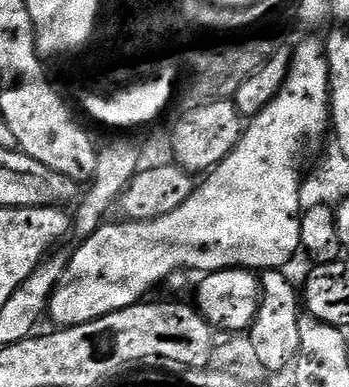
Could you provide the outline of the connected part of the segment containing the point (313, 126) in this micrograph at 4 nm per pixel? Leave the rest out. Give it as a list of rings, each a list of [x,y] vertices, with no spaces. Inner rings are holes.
[[[304,41],[301,43],[300,46],[297,47],[297,49],[294,49],[294,52],[292,53],[292,66],[288,68],[288,78],[282,83],[282,87],[278,91],[278,95],[274,95],[274,99],[267,105],[266,107],[262,107],[262,111],[259,113],[258,116],[251,118],[247,122],[246,128],[241,132],[240,135],[240,142],[238,142],[237,145],[230,151],[230,155],[226,155],[226,159],[222,159],[220,161],[220,164],[216,166],[215,169],[211,170],[203,178],[205,179],[204,182],[197,184],[195,188],[192,190],[192,194],[190,195],[190,199],[186,199],[186,203],[182,203],[182,207],[178,207],[174,211],[170,211],[166,215],[162,215],[161,217],[155,217],[153,221],[134,221],[131,219],[124,219],[120,221],[116,221],[111,225],[111,223],[105,223],[101,225],[100,229],[98,231],[94,231],[94,235],[90,235],[86,238],[86,240],[79,242],[75,247],[76,250],[71,250],[70,256],[68,258],[68,266],[66,267],[66,271],[62,275],[62,279],[58,283],[56,290],[54,291],[52,298],[50,299],[48,303],[48,311],[47,316],[49,318],[52,317],[52,325],[56,327],[67,327],[69,325],[81,325],[82,323],[90,323],[94,319],[98,319],[102,315],[110,315],[114,311],[118,311],[119,309],[125,309],[126,307],[130,307],[131,305],[139,305],[141,302],[145,300],[149,296],[148,293],[151,291],[152,288],[155,287],[156,284],[165,282],[169,276],[171,276],[172,273],[179,271],[179,270],[185,270],[185,271],[193,271],[192,269],[197,269],[197,274],[203,275],[205,273],[213,273],[214,271],[218,271],[219,269],[250,269],[253,271],[267,271],[270,269],[278,269],[283,270],[285,267],[284,265],[288,265],[292,261],[292,256],[295,255],[297,252],[298,254],[301,252],[302,246],[300,244],[300,218],[302,216],[301,208],[299,205],[299,191],[300,191],[300,184],[302,182],[302,174],[300,175],[300,164],[304,161],[304,145],[308,145],[311,143],[311,141],[316,141],[319,139],[320,136],[323,135],[324,132],[329,132],[330,129],[330,118],[332,116],[332,88],[330,87],[330,71],[328,70],[328,55],[327,52],[322,51],[322,45],[320,42],[320,45],[316,41]]]

